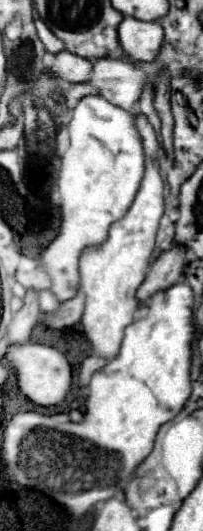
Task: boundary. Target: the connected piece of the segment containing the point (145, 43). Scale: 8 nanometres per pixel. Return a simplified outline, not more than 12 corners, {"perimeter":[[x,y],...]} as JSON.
{"perimeter":[[125,16],[119,42],[131,60],[153,62],[163,26]]}

